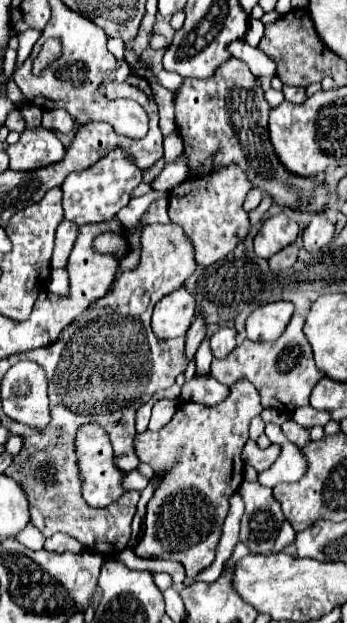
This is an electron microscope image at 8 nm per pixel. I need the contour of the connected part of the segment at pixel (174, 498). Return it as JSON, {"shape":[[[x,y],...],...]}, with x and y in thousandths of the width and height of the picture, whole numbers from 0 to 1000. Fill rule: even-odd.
{"shape":[[[686,610],[663,620],[663,632],[622,652],[588,652],[571,645],[524,645],[478,687],[438,693],[421,690],[398,697],[386,716],[398,719],[398,735],[427,742],[444,754],[473,754],[473,770],[427,806],[427,822],[415,831],[415,857],[386,886],[403,896],[507,899],[530,909],[536,925],[559,928],[571,918],[599,912],[622,892],[622,873],[640,857],[640,841],[657,825],[657,799],[686,787],[703,770],[703,742],[692,738],[697,716],[715,706],[715,681],[732,668],[755,661],[749,632],[715,610]]]}

